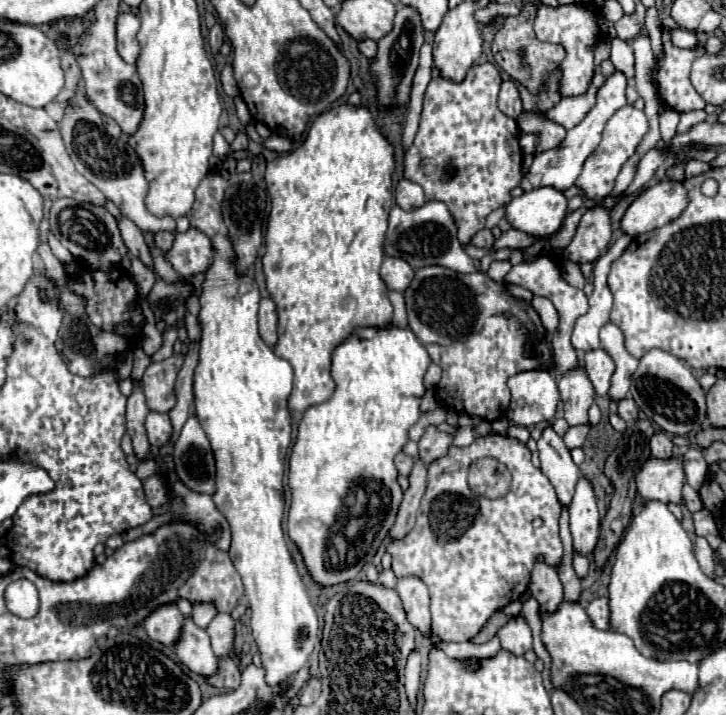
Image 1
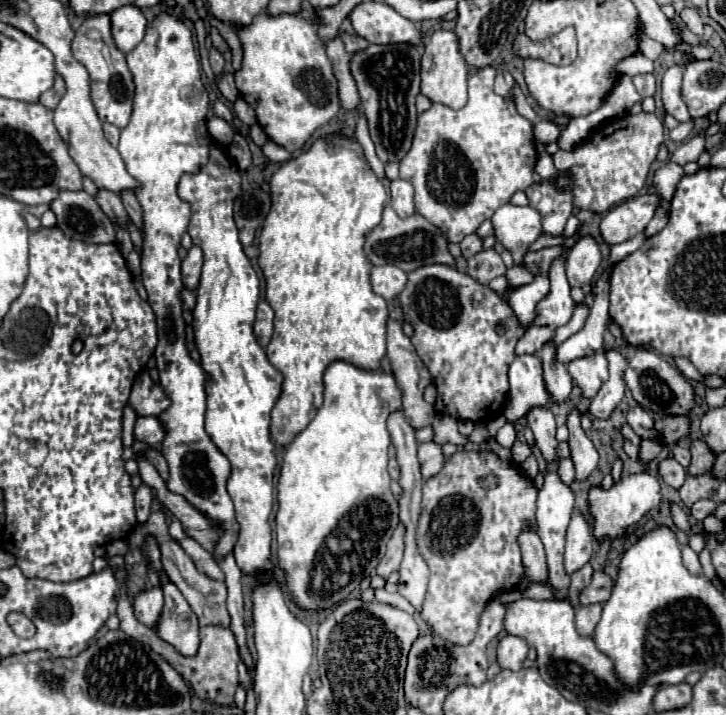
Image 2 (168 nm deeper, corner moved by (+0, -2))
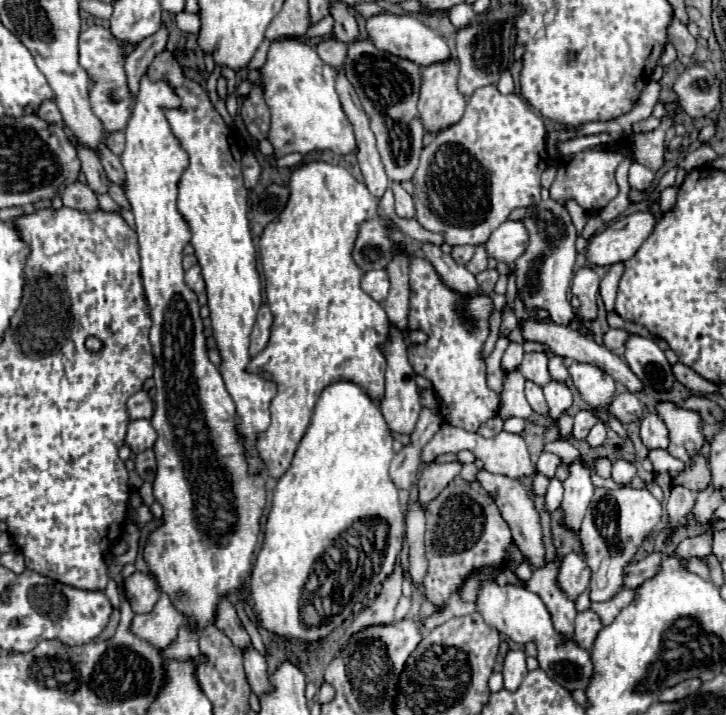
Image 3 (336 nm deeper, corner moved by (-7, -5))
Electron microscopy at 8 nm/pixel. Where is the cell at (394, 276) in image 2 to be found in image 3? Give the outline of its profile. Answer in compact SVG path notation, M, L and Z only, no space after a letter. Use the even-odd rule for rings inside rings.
M370 270L370 272L364 272L362 276L362 290L372 296L376 302L382 302L386 296L388 296L388 288L390 288L390 282L388 282L388 274L384 270Z

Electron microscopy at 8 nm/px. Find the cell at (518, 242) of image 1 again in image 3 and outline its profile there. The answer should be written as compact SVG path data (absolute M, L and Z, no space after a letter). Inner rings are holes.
M484 270L476 276L476 282L480 284L480 290L486 294L486 296L492 296L494 294L494 284L498 280L498 272L496 270Z

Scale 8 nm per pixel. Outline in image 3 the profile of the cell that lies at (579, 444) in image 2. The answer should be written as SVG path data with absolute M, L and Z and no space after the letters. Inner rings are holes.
M570 464L570 476L564 480L564 498L562 498L562 524L572 532L578 532L584 512L592 500L594 486L590 482L590 474L582 464Z

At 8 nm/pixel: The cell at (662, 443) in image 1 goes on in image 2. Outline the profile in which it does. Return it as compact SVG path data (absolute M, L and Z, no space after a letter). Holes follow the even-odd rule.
M667 457L663 461L659 461L659 475L663 477L663 481L675 489L679 489L685 481L685 475L687 471L673 459L673 457Z

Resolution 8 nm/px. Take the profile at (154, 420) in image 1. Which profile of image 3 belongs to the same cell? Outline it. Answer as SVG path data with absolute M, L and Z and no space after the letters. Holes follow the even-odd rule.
M130 420L124 442L130 446L132 454L140 454L154 446L156 430L150 426L150 420Z

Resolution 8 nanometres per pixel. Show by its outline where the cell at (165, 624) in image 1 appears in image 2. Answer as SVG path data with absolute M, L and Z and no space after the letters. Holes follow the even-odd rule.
M151 589L151 591L143 591L137 595L135 599L135 617L147 625L149 629L155 629L161 617L165 605L165 597L161 589Z

